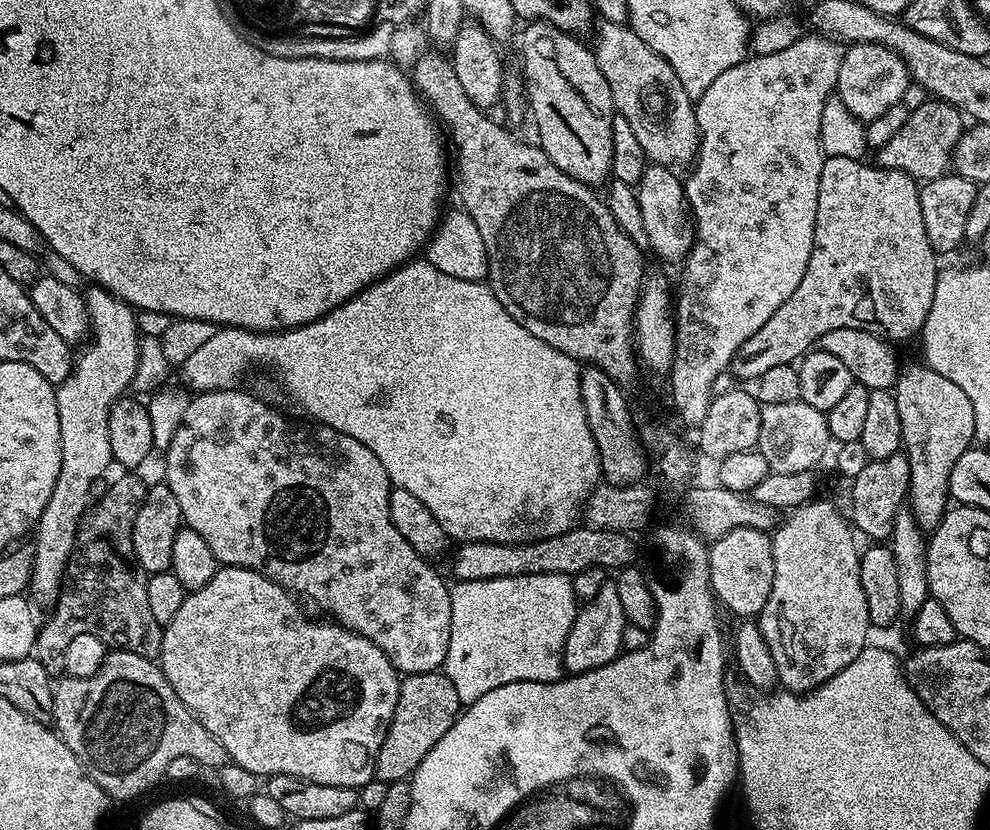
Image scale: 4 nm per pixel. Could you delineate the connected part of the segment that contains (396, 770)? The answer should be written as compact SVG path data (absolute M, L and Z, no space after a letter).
M443 671L405 675L400 682L394 718L376 755L375 779L384 780L385 785L407 781L422 762L422 758L426 758L426 754L430 754L430 750L438 746L438 738L442 738L442 734L446 734L450 726L454 726L461 711L462 705L454 691L454 682L450 682L450 678Z

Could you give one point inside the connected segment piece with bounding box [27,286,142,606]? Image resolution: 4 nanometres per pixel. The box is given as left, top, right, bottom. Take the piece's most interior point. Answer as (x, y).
(102, 371)

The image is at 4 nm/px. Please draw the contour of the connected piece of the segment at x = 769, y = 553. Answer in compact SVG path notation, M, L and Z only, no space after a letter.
M753 528L730 530L722 538L711 541L708 549L708 569L712 594L737 618L756 618L770 598L774 586L774 550L769 533Z

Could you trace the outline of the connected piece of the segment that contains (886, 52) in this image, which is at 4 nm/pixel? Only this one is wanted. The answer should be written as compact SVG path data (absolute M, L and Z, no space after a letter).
M853 44L842 55L835 95L857 120L867 122L890 110L890 106L901 103L909 85L908 71L898 54L881 44Z

